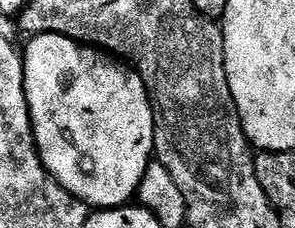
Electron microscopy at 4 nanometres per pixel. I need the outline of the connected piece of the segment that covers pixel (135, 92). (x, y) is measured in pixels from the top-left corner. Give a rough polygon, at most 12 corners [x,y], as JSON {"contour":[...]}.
{"contour":[[63,35],[23,49],[41,162],[97,209],[154,160],[140,73]]}

